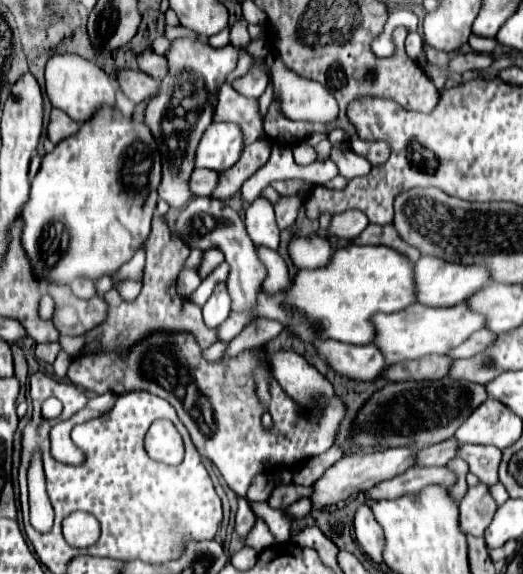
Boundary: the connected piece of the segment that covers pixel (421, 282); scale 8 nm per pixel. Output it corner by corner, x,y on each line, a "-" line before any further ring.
421,256
413,266
415,276
415,290
417,290
417,302
425,306
455,306
465,302
473,292
477,292
481,286
485,286
491,278
487,268
483,266
461,266
443,262
441,258
433,256

